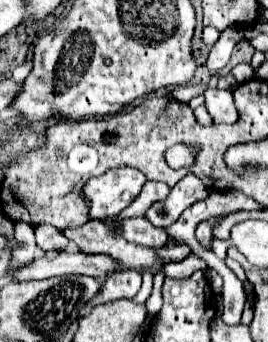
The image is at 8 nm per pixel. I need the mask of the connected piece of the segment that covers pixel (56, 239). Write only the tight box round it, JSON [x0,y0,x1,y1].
[34,225,68,251]

